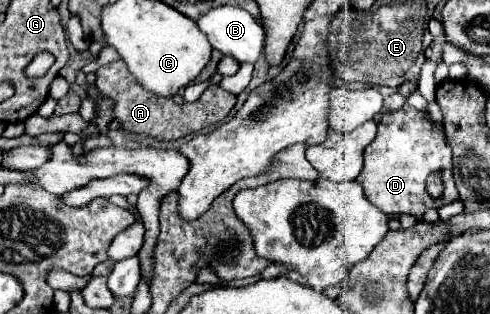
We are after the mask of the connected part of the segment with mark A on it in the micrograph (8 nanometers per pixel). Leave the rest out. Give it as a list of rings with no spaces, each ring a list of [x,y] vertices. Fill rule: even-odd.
[[[103,66],[97,70],[97,90],[103,98],[111,98],[113,100],[113,114],[115,114],[115,122],[121,124],[121,132],[129,132],[129,134],[143,134],[143,136],[151,136],[155,140],[177,140],[195,132],[201,132],[205,128],[211,128],[219,122],[223,122],[231,108],[235,106],[235,100],[231,92],[223,90],[219,84],[213,84],[205,90],[205,94],[191,104],[177,104],[173,100],[167,98],[159,98],[153,96],[151,92],[147,92],[143,86],[137,84],[137,80],[127,72],[127,66]]]

